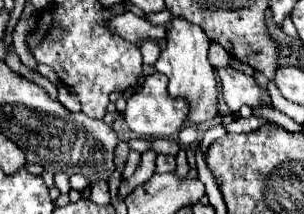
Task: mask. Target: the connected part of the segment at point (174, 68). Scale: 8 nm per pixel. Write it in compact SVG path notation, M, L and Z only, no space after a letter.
M173 16L167 24L167 38L165 38L165 48L161 50L159 60L153 64L153 68L161 74L165 74L169 78L169 94L171 96L183 96L189 100L189 122L197 124L197 122L205 122L218 116L222 117L222 123L228 125L234 121L233 117L229 115L222 115L217 112L217 80L215 80L215 70L211 68L209 60L207 60L207 50L211 40L207 38L207 34L195 26L189 24L187 18L179 18Z

